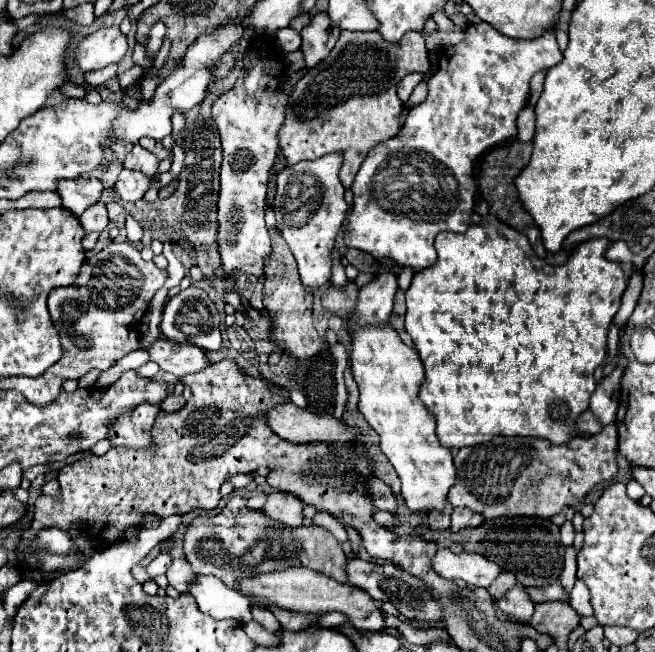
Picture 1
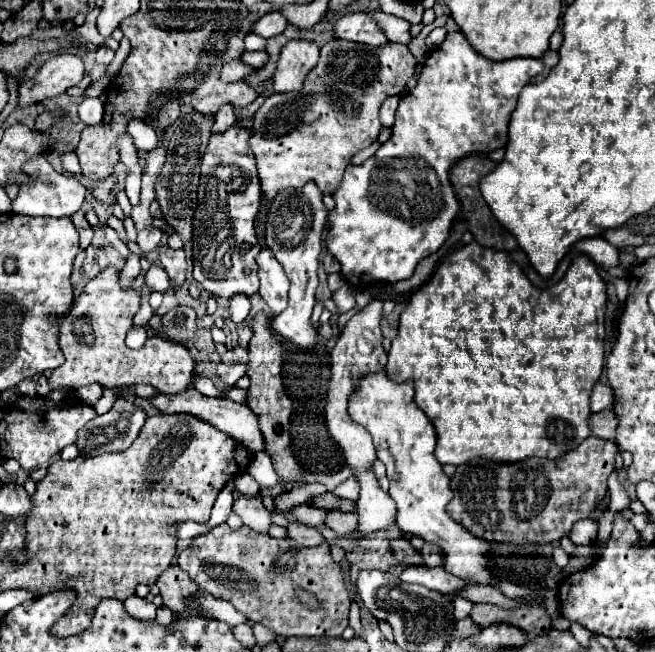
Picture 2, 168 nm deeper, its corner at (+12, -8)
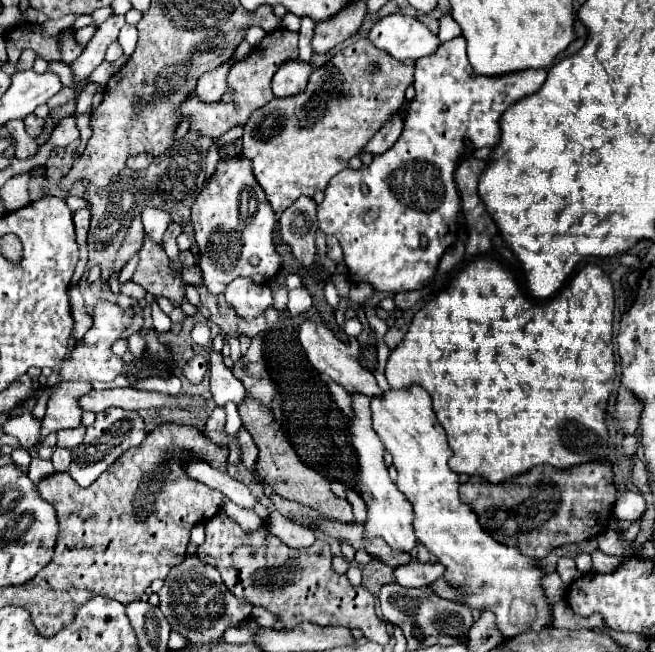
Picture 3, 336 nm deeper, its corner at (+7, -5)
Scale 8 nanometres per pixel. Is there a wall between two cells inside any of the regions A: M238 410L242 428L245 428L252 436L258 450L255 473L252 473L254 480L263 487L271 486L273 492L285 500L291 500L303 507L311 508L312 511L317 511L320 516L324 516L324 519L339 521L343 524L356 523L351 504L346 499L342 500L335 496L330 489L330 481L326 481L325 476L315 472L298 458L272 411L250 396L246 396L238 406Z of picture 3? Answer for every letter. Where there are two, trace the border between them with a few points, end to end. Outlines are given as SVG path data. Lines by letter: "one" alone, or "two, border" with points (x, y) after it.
A: one

